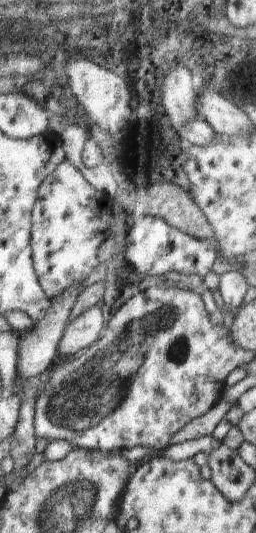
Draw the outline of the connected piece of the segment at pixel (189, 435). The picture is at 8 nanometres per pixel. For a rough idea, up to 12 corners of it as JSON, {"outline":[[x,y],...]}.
{"outline":[[222,398],[209,415],[193,419],[170,446],[212,436],[217,424],[237,402]]}

